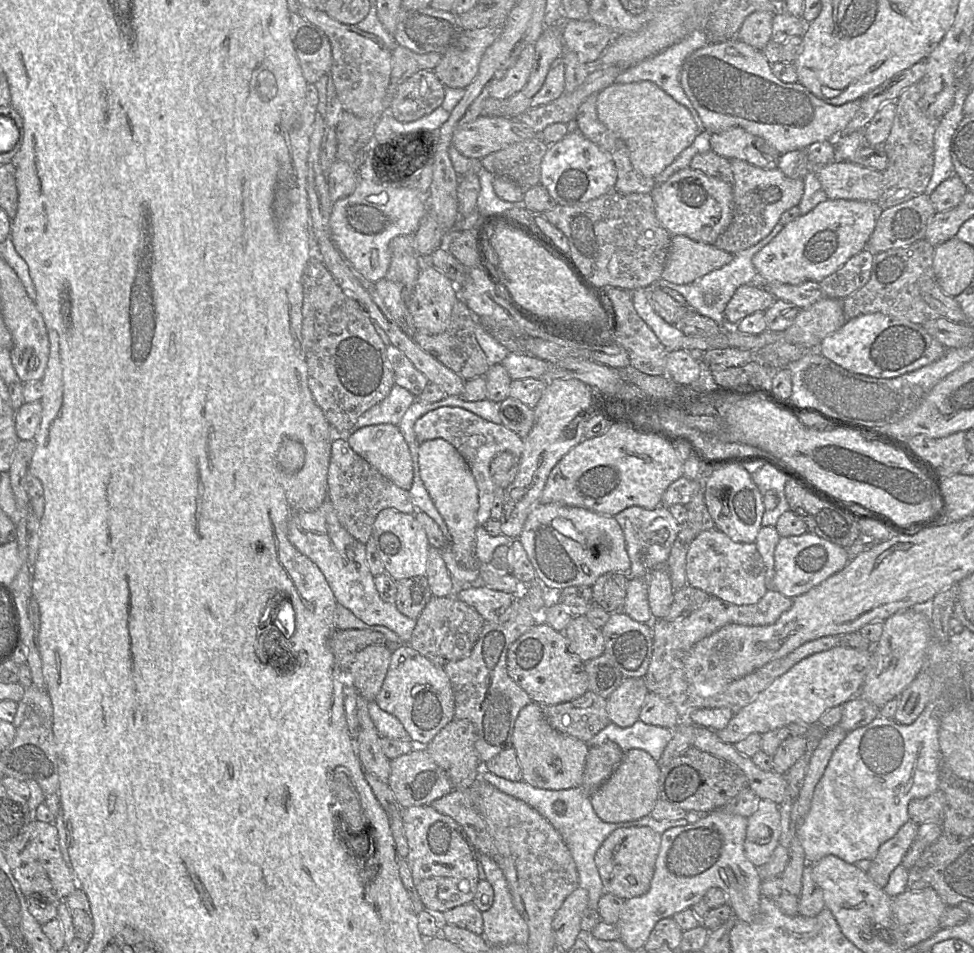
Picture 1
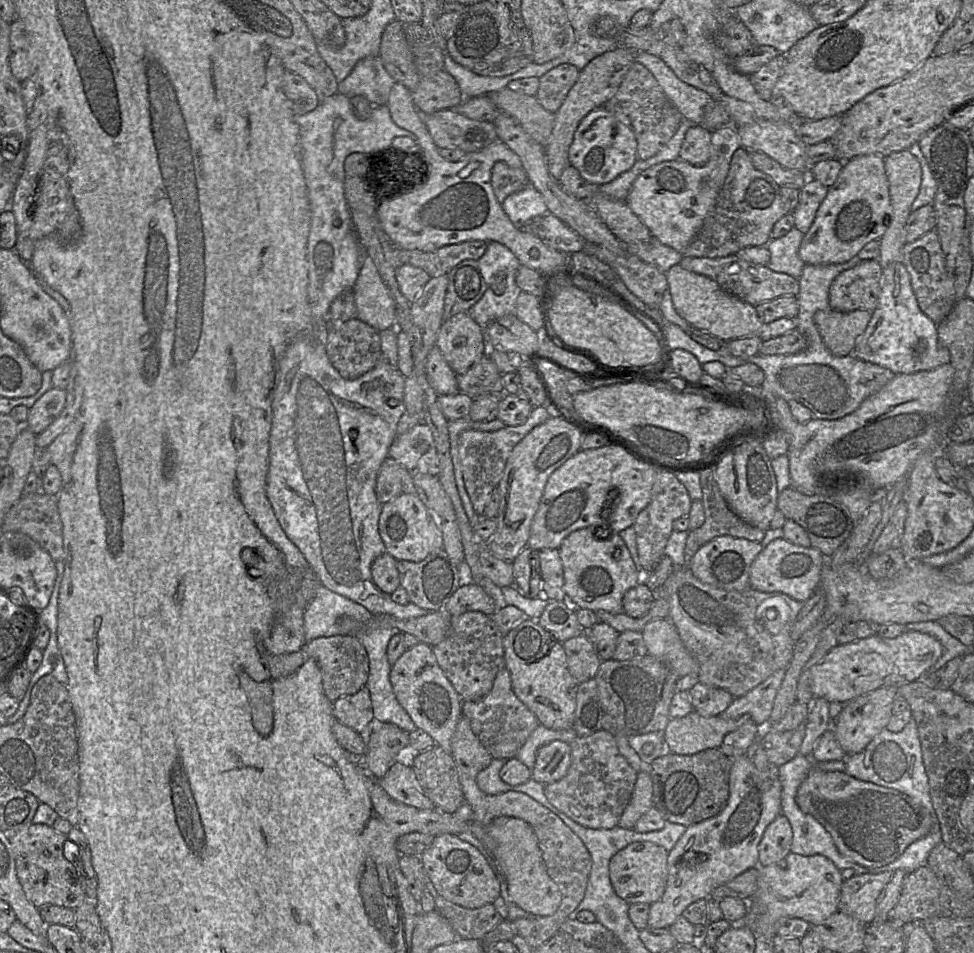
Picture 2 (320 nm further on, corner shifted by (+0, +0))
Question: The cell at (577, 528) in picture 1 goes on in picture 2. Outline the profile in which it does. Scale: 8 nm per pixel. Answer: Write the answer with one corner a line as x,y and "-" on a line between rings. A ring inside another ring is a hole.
597,525
589,526
572,532
569,536
567,536
563,540
561,546
559,547
558,550
562,561
563,573
564,573
564,591
570,603
574,603
576,606
578,606
581,609
589,609
594,612
607,611
609,613
615,613
615,614
624,613
623,604
622,604
623,596
630,588
638,585
643,581
643,572
639,572
637,570
627,546
625,545
623,539
618,534
612,533
612,535
609,538
606,538
606,536
610,534
610,532
605,531
603,533
603,536
599,537
598,534
594,532
596,527
601,527
601,526

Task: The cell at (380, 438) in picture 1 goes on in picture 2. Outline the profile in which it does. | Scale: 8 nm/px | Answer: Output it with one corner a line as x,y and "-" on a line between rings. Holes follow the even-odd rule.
425,423
397,435
389,448
388,456
405,467
411,475
419,472
437,476
439,473
439,458
433,434

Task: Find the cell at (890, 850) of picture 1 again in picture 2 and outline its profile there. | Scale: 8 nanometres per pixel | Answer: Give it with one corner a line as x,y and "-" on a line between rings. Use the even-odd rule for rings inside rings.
893,872
856,874
841,885
838,912
868,926
875,918
878,900

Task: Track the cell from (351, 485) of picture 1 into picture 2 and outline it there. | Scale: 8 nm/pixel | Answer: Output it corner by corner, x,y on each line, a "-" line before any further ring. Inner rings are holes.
389,457
379,469
375,491
382,505
402,494
416,494
411,473

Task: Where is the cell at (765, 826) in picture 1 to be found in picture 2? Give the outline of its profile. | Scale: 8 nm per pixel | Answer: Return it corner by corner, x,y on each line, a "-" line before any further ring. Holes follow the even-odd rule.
779,814
765,829
758,845
758,865
781,863
791,852
793,831
786,816

